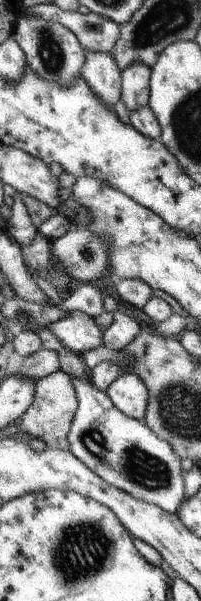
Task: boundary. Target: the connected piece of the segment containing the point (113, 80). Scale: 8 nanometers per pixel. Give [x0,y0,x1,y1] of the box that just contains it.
[81,51,121,107]

